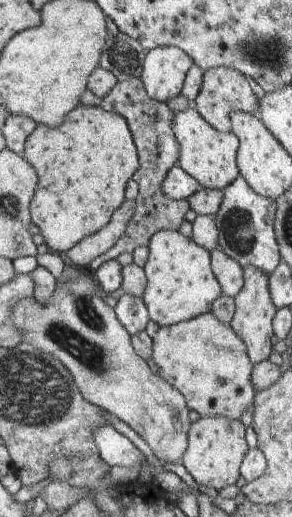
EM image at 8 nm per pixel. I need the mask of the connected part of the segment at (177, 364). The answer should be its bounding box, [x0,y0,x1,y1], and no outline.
[151,311,256,420]

